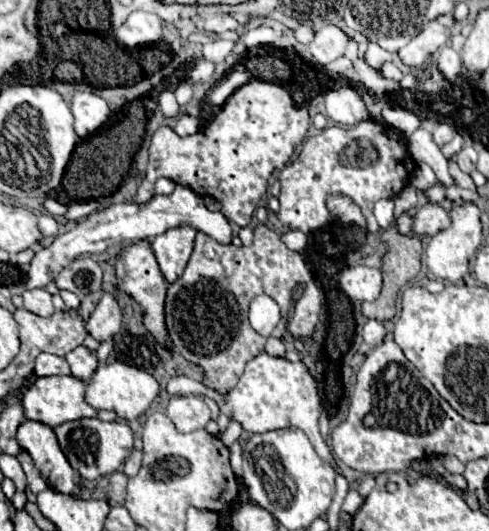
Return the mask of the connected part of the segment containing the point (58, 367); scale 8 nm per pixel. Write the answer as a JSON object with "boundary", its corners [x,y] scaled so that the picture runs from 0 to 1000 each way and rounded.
{"boundary":[[[80,665],[72,676],[72,706],[100,710],[100,706],[141,706],[141,687],[133,672],[108,665]]]}

